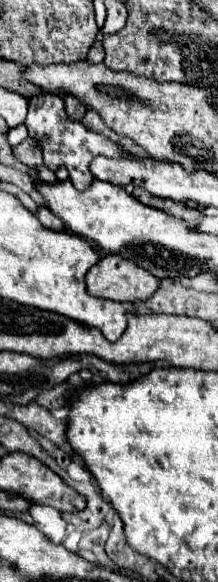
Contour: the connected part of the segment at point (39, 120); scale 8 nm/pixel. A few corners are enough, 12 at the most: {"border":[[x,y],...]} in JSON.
{"border":[[34,95],[26,117],[44,165],[64,165],[76,189],[92,181],[96,155],[122,147],[66,117],[64,99]]}

